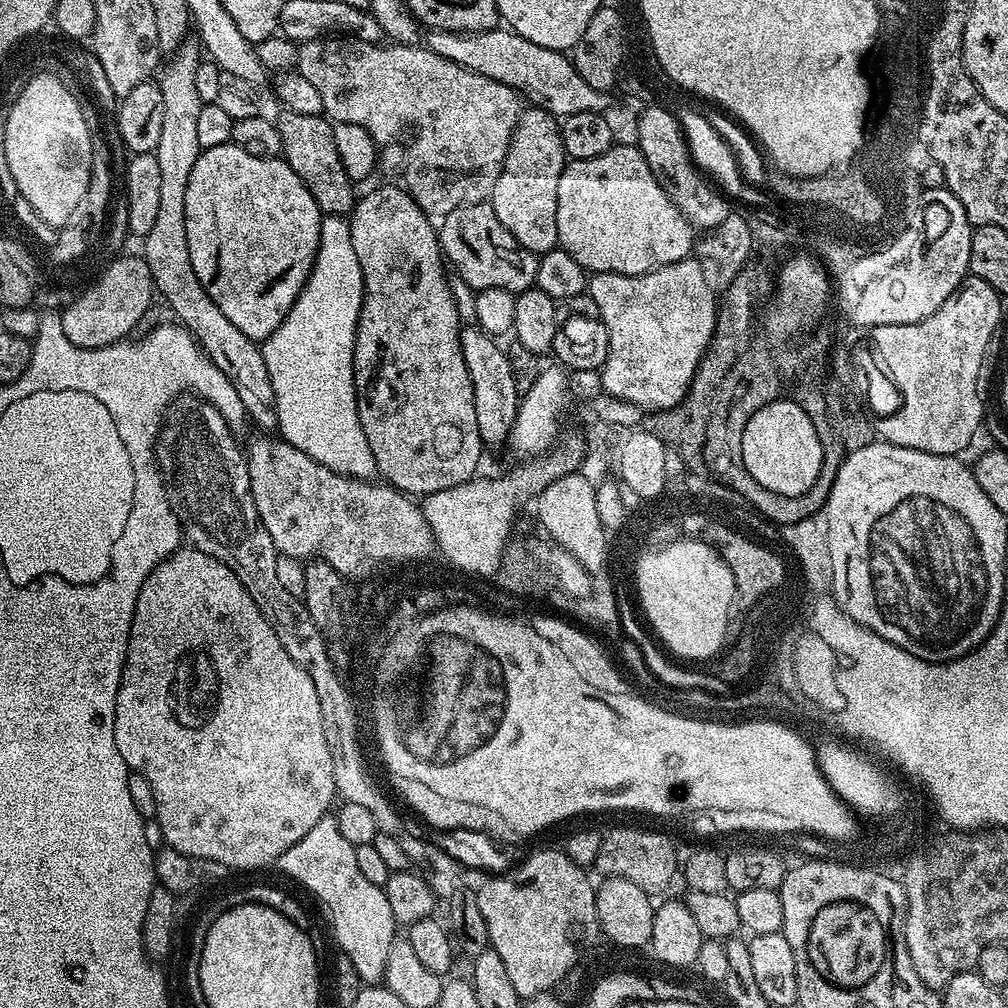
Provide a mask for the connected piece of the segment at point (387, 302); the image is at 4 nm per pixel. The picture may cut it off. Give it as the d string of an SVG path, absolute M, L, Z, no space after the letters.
M403 187L376 188L373 192L366 193L365 196L363 193L357 199L356 206L350 213L350 238L354 246L354 254L358 254L358 266L362 266L362 278L364 279L364 301L358 318L358 330L354 338L356 405L358 406L358 418L362 422L362 430L366 434L366 442L374 454L377 473L399 492L413 498L425 498L436 491L450 490L451 487L466 483L477 475L476 467L480 464L482 443L474 408L474 389L471 385L466 362L463 361L462 346L460 345L462 329L460 315L448 285L449 273L446 271L446 261L440 251L437 225L416 205L411 194Z

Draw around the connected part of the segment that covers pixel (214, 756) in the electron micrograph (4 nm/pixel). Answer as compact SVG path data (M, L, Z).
M191 546L177 548L172 555L165 558L148 575L146 582L142 582L142 590L138 590L138 602L134 606L134 618L128 635L128 653L124 659L124 673L120 679L120 690L116 699L116 741L118 742L118 754L122 754L128 769L142 774L142 778L146 778L146 782L150 782L150 790L154 790L154 802L156 803L154 819L161 824L164 835L163 843L187 856L218 862L228 870L232 870L232 868L264 868L267 864L275 865L280 856L286 854L286 850L290 850L290 846L294 846L294 842L298 842L298 838L306 838L306 834L310 834L310 830L314 826L318 826L322 817L329 815L331 808L328 807L331 806L332 799L335 801L338 796L334 782L334 762L330 758L330 746L326 746L326 734L322 730L322 706L318 706L318 693L314 691L314 682L310 678L307 667L294 662L294 658L290 658L290 654L286 654L286 646L282 646L278 634L272 628L272 623L262 614L262 610L256 605L254 598L250 598L246 586L242 586L242 582L232 573L232 569L226 567L222 562L218 562L218 558L214 558L210 554L202 554L202 550Z

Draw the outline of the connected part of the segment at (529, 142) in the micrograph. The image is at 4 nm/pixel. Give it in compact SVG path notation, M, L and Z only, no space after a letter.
M535 106L521 111L490 203L494 214L498 214L498 222L502 222L502 226L506 226L526 250L543 254L557 247L558 178L562 178L565 163L560 120Z

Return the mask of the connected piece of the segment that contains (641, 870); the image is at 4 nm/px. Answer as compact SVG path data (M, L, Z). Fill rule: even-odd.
M612 828L607 833L603 833L598 858L594 865L595 871L600 871L601 877L617 876L626 878L626 882L634 882L638 890L649 894L657 894L672 880L672 875L678 872L678 856L676 860L676 848L672 845L672 840L668 836L663 836L660 832L643 832L640 828Z

